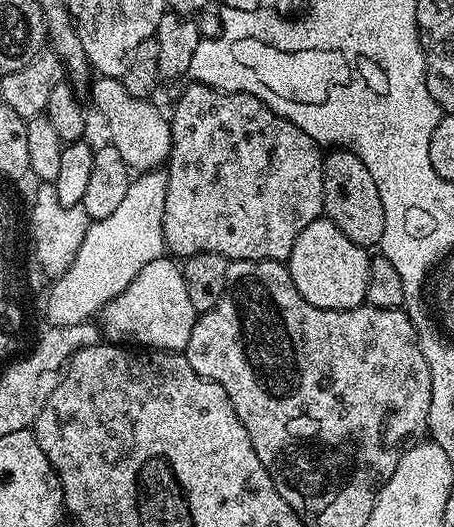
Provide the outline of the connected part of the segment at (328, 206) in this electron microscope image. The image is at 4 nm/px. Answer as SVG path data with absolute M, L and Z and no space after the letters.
M333 149L325 155L325 180L323 181L324 218L330 219L343 233L351 237L355 245L366 249L378 246L383 237L383 201L379 201L379 185L359 161L355 153L344 149Z

